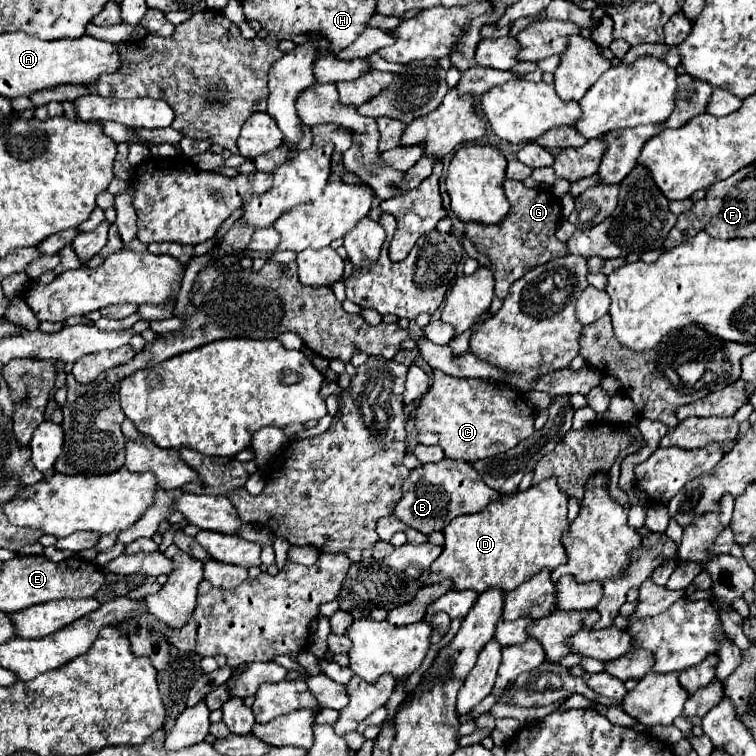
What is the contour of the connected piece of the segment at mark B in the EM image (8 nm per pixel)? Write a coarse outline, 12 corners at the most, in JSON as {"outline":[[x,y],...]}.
{"outline":[[468,461],[418,465],[394,515],[430,535],[500,495]]}

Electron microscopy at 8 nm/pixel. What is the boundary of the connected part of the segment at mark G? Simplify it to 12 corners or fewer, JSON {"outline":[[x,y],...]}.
{"outline":[[506,179],[498,225],[464,223],[504,299],[516,279],[566,255],[560,199]]}

